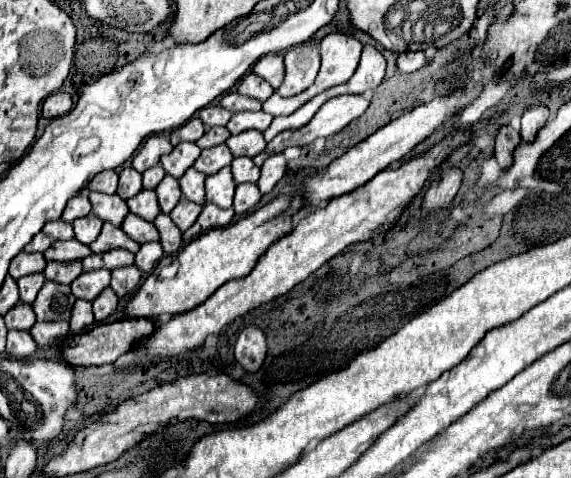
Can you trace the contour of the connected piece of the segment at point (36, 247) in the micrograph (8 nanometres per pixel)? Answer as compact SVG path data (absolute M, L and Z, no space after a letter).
M38 232L38 234L24 246L24 250L26 250L26 252L44 252L50 244L52 244L52 238L46 236L44 232Z

